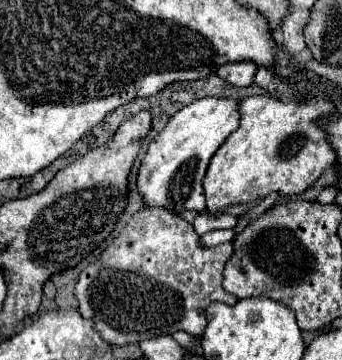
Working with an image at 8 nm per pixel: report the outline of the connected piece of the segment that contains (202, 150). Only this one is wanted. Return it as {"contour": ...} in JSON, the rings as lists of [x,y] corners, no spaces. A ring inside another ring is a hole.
{"contour":[[[202,98],[178,110],[162,134],[150,144],[138,170],[138,190],[146,206],[162,206],[180,214],[184,210],[202,212],[204,176],[212,154],[240,126],[240,100],[234,98]]]}

